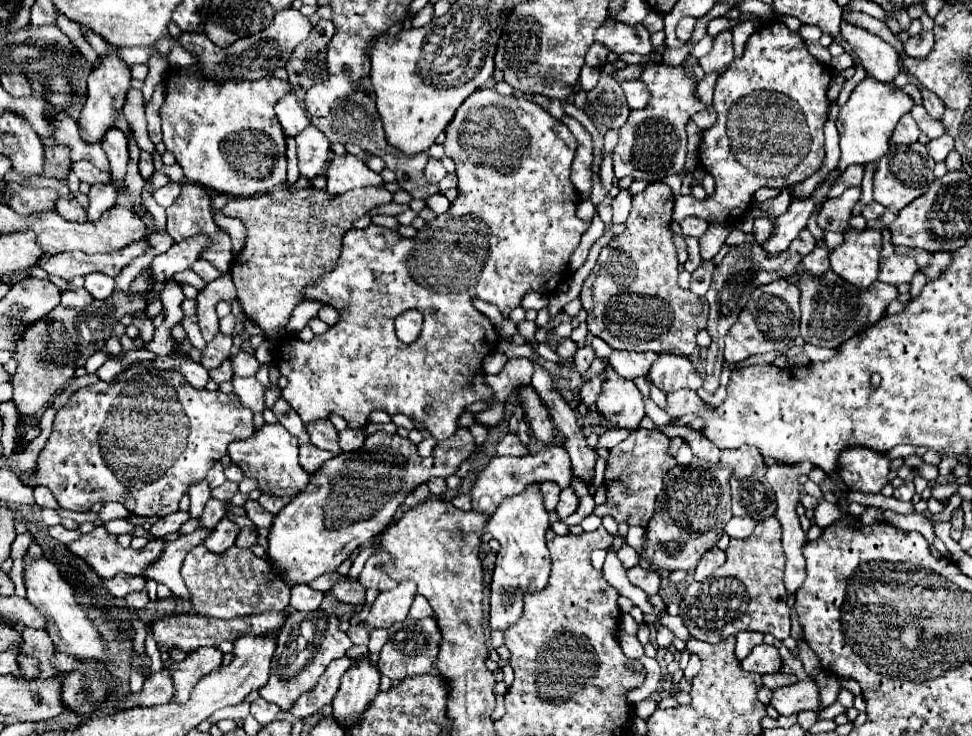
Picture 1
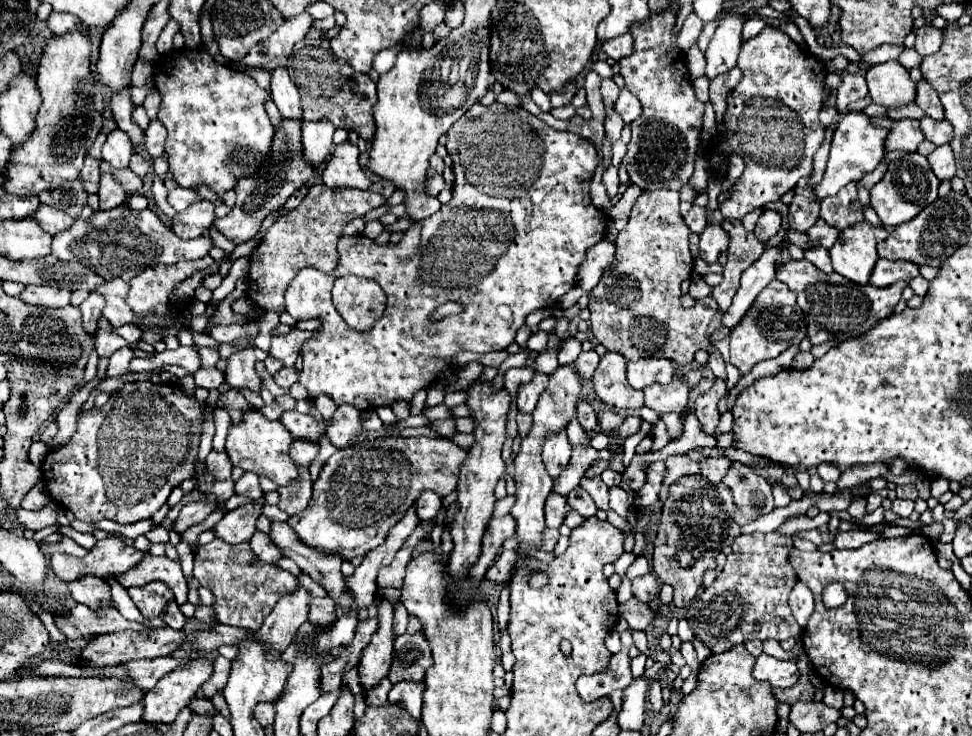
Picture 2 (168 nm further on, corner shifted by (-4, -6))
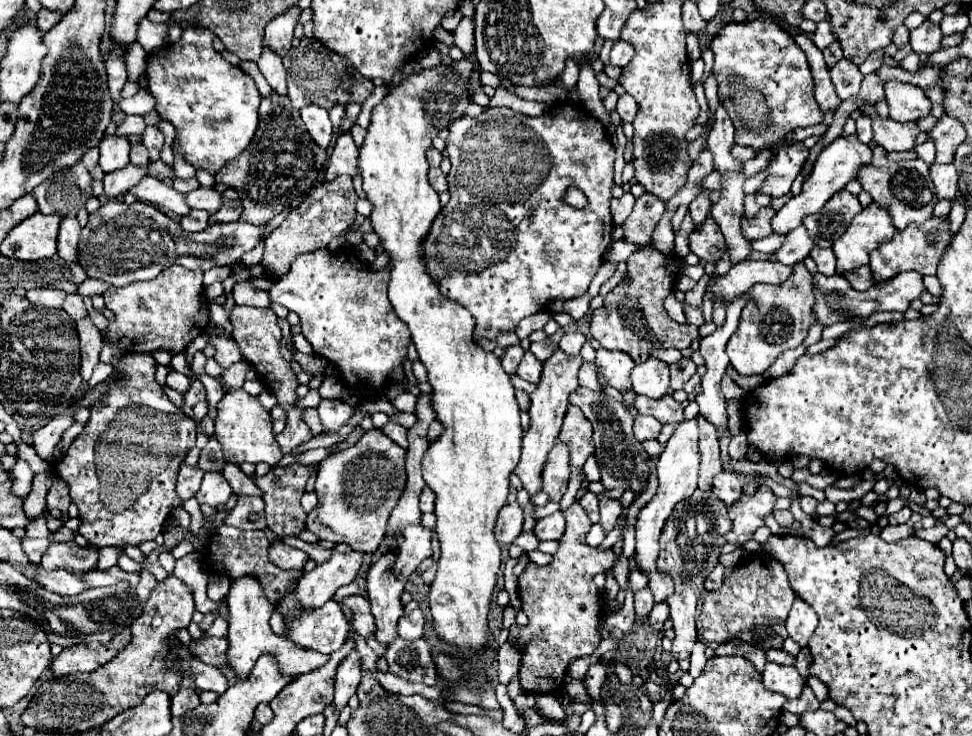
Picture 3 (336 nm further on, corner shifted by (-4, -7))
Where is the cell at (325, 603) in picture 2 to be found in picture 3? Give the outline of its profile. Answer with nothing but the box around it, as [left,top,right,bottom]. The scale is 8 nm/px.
[286,600,350,654]

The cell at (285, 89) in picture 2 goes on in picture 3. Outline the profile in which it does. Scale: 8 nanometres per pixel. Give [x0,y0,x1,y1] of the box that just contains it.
[256,48,286,94]

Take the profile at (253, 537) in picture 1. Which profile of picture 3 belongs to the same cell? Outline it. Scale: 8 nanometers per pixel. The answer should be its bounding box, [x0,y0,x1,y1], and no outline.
[270,542,310,570]

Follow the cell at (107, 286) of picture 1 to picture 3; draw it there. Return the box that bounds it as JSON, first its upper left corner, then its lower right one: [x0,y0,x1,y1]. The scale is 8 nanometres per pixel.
[76,316,102,382]

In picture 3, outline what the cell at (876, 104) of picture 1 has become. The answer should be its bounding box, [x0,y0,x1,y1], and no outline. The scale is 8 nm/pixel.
[772,136,872,234]

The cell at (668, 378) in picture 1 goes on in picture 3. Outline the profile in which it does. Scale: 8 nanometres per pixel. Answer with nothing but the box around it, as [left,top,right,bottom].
[634,394,684,424]

